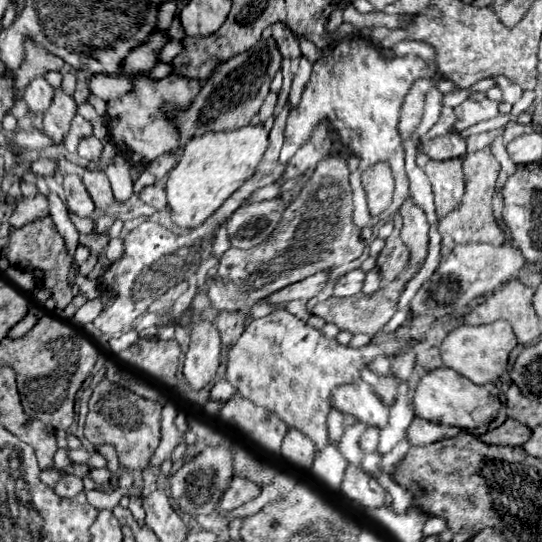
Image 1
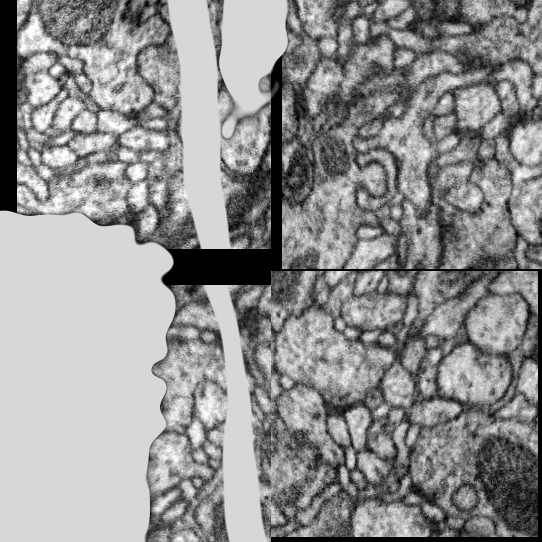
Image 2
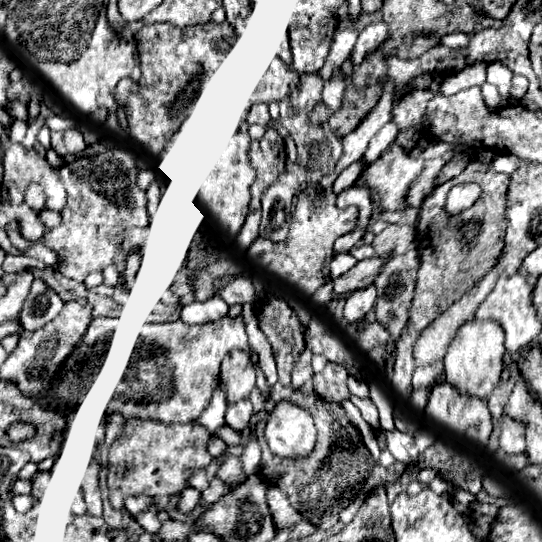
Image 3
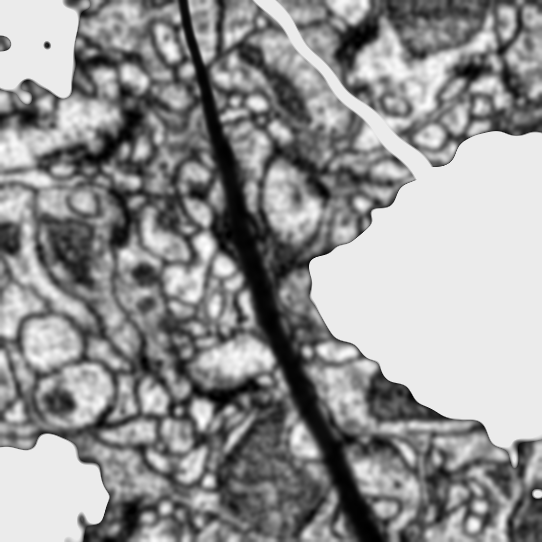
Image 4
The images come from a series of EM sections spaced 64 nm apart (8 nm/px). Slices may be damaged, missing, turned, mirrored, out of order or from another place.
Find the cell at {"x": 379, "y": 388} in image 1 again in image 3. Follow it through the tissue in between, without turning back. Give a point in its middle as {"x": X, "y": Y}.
{"x": 460, "y": 251}

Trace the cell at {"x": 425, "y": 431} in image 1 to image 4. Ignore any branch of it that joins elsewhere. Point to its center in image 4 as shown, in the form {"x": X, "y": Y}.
{"x": 138, "y": 432}

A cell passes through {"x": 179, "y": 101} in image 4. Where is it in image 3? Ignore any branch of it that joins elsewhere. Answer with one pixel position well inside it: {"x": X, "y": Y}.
{"x": 356, "y": 106}

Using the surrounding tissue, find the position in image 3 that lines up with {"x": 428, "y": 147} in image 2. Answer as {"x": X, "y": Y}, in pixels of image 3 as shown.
{"x": 413, "y": 164}

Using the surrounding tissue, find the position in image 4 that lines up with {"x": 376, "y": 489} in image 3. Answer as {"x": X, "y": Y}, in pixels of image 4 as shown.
{"x": 221, "y": 508}

